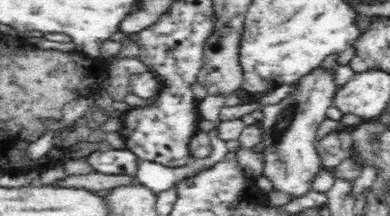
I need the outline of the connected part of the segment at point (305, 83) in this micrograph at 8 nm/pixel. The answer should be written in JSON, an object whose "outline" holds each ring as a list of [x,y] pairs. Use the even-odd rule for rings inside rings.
{"outline":[[[318,68],[296,84],[298,90],[294,94],[288,94],[284,100],[264,105],[261,109],[263,119],[259,123],[263,132],[263,175],[272,182],[273,190],[286,194],[292,200],[312,192],[312,182],[323,170],[322,157],[317,149],[318,127],[326,118],[327,109],[332,106],[337,79],[339,77],[333,74],[332,69]]]}

